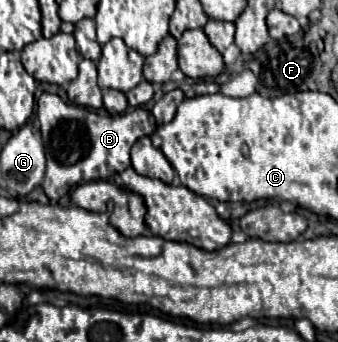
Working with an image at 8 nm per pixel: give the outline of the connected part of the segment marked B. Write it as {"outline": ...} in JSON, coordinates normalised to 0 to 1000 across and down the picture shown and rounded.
{"outline":[[[136,269],[107,292],[107,339],[136,439],[136,515],[124,550],[148,591],[166,591],[243,532],[343,520],[385,485],[391,421],[462,380],[456,339],[426,316],[391,316],[349,339],[296,339],[278,322],[195,304],[178,281]]]}

